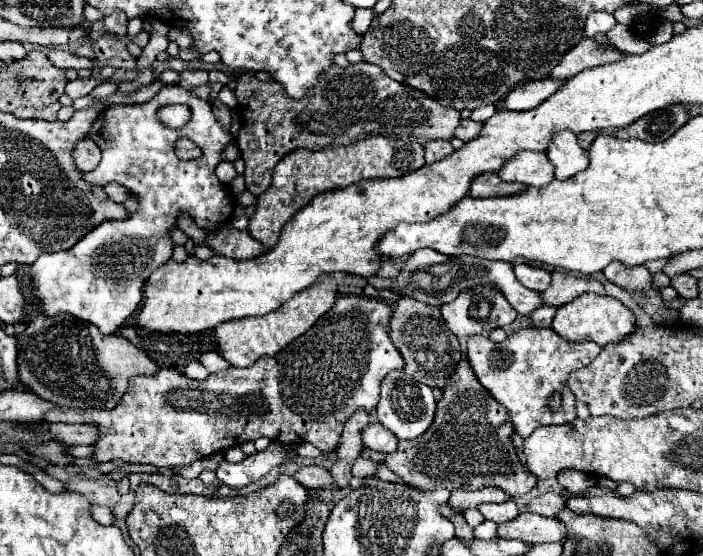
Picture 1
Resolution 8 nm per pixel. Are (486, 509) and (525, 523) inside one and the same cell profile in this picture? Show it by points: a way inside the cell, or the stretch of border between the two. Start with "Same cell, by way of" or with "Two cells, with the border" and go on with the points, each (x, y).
Two cells, with the border (498, 525), (504, 524), (505, 522), (510, 522), (512, 519), (516, 518), (516, 515), (520, 514)

